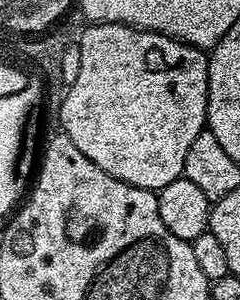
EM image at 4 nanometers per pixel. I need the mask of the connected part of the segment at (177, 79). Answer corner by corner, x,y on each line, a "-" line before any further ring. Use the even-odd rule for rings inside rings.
96,23
87,26
83,33
82,40
78,43
78,76
70,83
62,104
57,104
58,119
61,123
61,134
69,136
72,145
88,157
104,173
124,181
128,185
136,185
140,189
148,189
155,193
161,191
164,185
172,185
172,181
183,178
184,157
188,157
188,149
192,141
206,127
206,102
208,101
208,73
210,72
210,60
207,52
200,47
193,47
187,43
181,43
167,35
161,35
155,31
139,31
137,27
129,27
123,23

